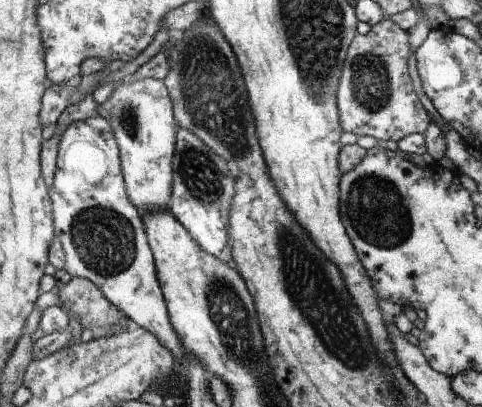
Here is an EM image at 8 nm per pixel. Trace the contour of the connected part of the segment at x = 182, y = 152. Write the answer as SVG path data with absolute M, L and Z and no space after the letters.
M179 127L173 168L171 212L210 255L237 269L229 232L230 216L237 189L236 180L230 175L226 160L194 132Z

